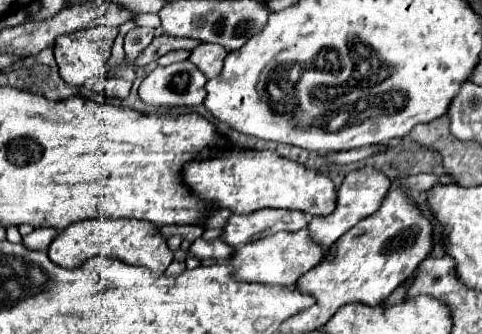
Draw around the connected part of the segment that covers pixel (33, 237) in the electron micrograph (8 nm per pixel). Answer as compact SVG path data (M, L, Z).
M35 229L23 237L23 245L31 251L45 251L51 241L57 237L57 229Z

